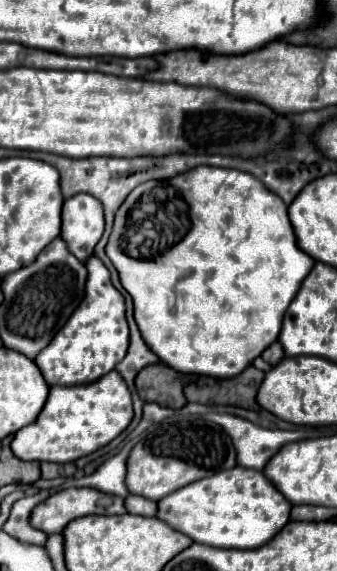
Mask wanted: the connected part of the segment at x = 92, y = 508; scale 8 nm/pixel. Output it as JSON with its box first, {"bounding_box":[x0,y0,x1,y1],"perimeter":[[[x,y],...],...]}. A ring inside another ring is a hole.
{"bounding_box":[30,489,124,533],"perimeter":[[[62,489],[50,495],[46,501],[30,513],[30,525],[38,527],[44,533],[62,533],[62,529],[78,517],[86,515],[122,515],[124,499],[100,493],[94,489]]]}

